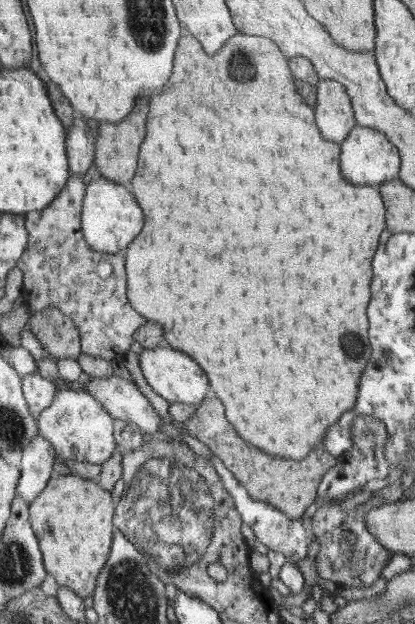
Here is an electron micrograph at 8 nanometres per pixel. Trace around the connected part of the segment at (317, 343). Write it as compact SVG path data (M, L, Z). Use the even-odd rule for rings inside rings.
M239 31L220 51L216 52L216 55L206 55L206 53L202 42L185 32L177 47L174 75L166 85L164 93L152 99L148 139L146 143L142 143L142 159L138 173L131 181L133 194L138 195L138 203L142 203L142 209L146 211L146 227L142 235L138 235L138 239L130 245L126 255L128 257L125 261L128 267L127 294L138 313L146 315L147 319L156 321L164 327L170 343L212 343L212 345L174 345L173 348L186 352L198 363L202 363L202 369L210 375L212 389L222 399L225 407L228 407L225 408L227 419L234 424L242 439L254 443L256 447L262 447L262 451L268 455L300 461L306 459L312 451L323 447L322 439L326 431L338 419L342 419L340 415L356 405L361 375L365 373L365 367L372 357L371 348L368 349L370 347L369 321L366 309L372 299L372 285L370 285L373 283L374 275L372 259L378 246L381 245L380 235L384 229L387 229L387 207L380 187L357 186L342 177L341 144L331 142L322 135L317 124L317 111L304 102L302 92L297 89L289 59L273 39L266 36L246 35ZM238 103L244 103L246 109L238 109ZM242 111L246 111L246 117L258 121L244 125L244 121L240 121L244 119ZM228 115L230 119L234 117L236 125L228 121Z

